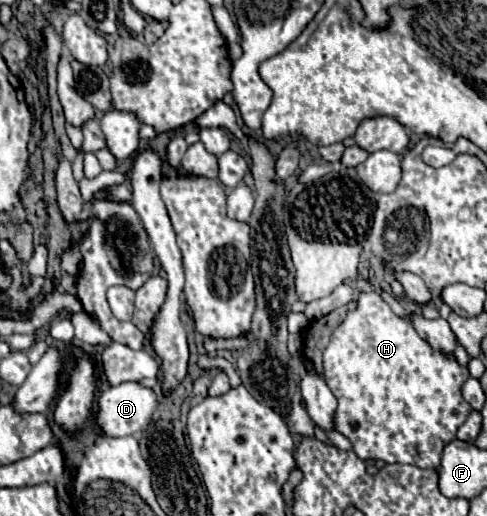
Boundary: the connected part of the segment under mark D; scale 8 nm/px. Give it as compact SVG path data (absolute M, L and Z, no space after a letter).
M123 382L101 392L97 424L107 436L129 436L141 432L157 412L157 394L139 382Z

